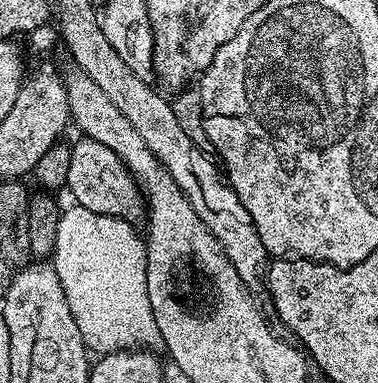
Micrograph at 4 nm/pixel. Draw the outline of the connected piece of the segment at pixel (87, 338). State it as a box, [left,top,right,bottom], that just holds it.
[53,207,160,354]

